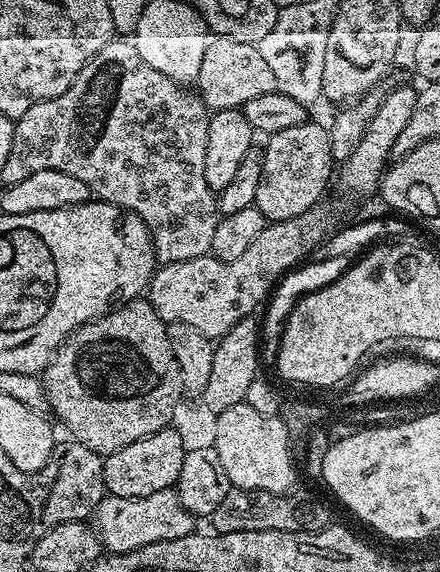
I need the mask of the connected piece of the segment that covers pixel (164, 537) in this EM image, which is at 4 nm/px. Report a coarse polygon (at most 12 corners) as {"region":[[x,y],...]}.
{"region":[[175,489],[105,494],[94,512],[103,550],[125,555],[194,530]]}

